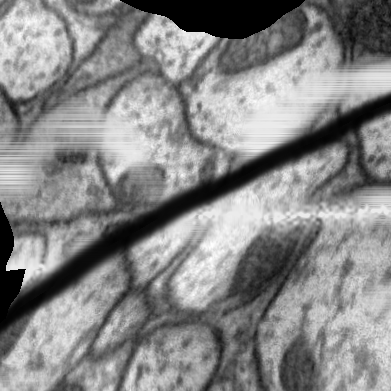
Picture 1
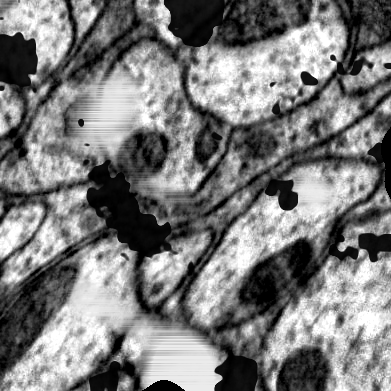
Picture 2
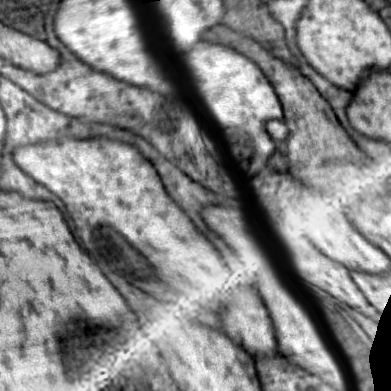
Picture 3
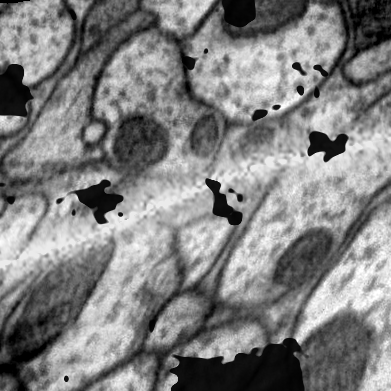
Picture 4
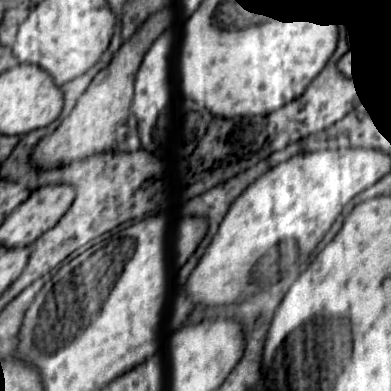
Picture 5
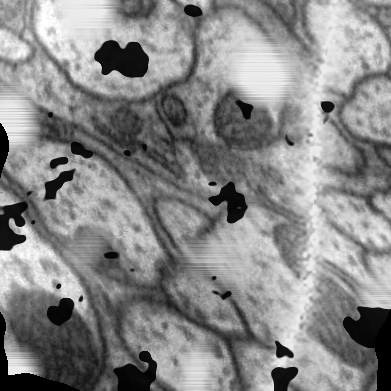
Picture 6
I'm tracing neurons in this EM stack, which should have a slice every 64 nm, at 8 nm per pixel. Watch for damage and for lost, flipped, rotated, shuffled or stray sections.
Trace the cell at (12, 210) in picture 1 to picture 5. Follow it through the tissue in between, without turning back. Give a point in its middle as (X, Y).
(106, 106)

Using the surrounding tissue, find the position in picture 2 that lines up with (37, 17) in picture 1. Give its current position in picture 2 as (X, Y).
(41, 5)

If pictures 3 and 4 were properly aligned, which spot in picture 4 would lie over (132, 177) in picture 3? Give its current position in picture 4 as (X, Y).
(296, 186)

